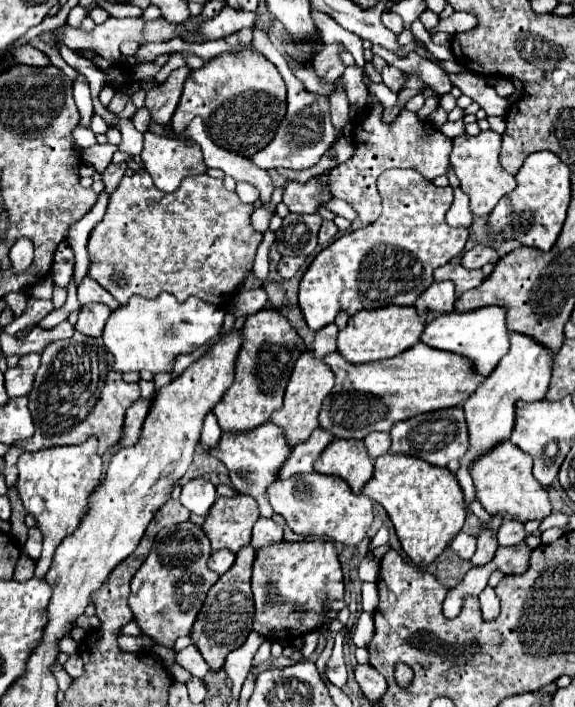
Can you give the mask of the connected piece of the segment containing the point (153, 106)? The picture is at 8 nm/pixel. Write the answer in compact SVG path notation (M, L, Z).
M180 67L176 71L170 73L170 77L156 89L148 91L146 95L146 109L150 111L152 119L160 125L168 125L178 103L180 103L180 95L182 95L182 85L184 79L188 77L192 69L190 67Z

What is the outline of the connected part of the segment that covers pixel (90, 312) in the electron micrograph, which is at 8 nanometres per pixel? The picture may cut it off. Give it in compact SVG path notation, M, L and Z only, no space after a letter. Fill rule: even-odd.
M88 303L78 311L76 329L88 337L100 337L110 313L112 309L106 307L104 303Z

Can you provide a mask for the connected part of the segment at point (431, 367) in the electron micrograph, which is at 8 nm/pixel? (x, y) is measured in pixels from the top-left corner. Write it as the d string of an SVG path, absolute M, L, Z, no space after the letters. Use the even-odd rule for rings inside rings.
M422 341L388 361L352 365L334 353L326 355L326 365L334 371L336 385L320 411L320 427L342 439L364 439L372 431L390 431L394 423L420 413L462 407L486 381L464 355L432 349Z

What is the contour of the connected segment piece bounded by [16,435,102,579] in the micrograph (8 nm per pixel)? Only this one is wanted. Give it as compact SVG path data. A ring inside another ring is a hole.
M88 437L88 441L80 445L62 445L48 447L34 453L22 453L18 459L18 493L22 495L22 503L26 513L30 513L38 521L38 529L44 535L44 549L36 563L34 575L44 579L54 549L62 543L64 537L72 535L82 519L82 511L86 511L86 499L100 483L102 477L102 459L96 451L96 437Z

